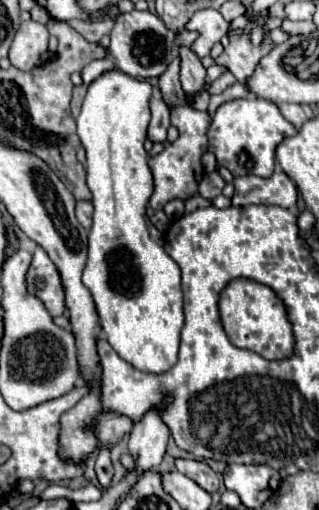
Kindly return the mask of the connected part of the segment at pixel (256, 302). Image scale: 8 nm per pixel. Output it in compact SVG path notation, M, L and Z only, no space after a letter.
M247 278L231 280L221 290L219 316L233 346L257 352L265 360L285 360L285 356L293 354L293 348L295 348L293 328L289 324L285 304L277 300L277 294L273 292L273 288Z

